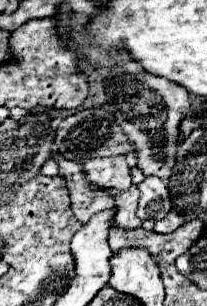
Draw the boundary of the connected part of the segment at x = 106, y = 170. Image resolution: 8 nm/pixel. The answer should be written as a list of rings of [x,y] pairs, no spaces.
[[[114,156],[114,158],[94,158],[94,160],[86,160],[82,164],[88,182],[96,188],[96,190],[110,190],[110,188],[118,188],[128,190],[132,186],[132,178],[130,178],[130,168],[124,156]]]

